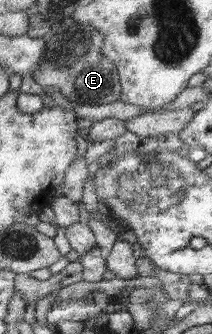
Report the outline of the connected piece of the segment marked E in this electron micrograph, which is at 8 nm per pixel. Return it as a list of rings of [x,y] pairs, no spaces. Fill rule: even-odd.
[[[74,24],[77,27],[68,28],[64,35],[55,30],[47,37],[45,62],[40,62],[40,66],[32,70],[31,77],[42,87],[47,83],[62,88],[62,93],[76,103],[98,105],[118,101],[123,87],[114,62],[102,52],[104,34],[90,25]]]

